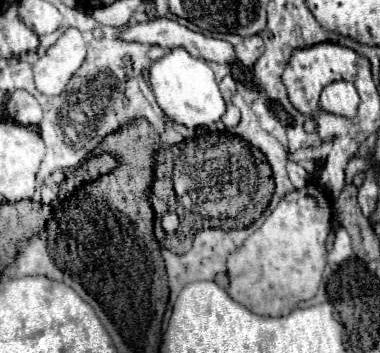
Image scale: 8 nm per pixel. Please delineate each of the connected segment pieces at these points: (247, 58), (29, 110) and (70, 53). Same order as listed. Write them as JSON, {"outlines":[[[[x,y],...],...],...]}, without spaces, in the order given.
{"outlines":[[[[260,35],[244,37],[244,41],[238,43],[234,49],[236,49],[236,57],[240,59],[240,63],[244,67],[252,67],[258,61],[258,57],[264,53],[264,41]]],[[[18,89],[10,95],[10,99],[6,101],[6,109],[8,115],[20,125],[40,125],[42,121],[42,107],[24,89]]],[[[66,29],[62,37],[34,63],[36,87],[44,95],[60,95],[68,79],[78,71],[86,57],[82,33]]]]}

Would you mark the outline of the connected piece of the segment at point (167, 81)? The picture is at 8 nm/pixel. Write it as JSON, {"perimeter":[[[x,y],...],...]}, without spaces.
{"perimeter":[[[172,49],[162,59],[152,63],[150,87],[166,117],[184,127],[208,127],[220,121],[220,117],[226,111],[226,103],[220,95],[210,65],[204,59],[192,57],[186,49]]]}

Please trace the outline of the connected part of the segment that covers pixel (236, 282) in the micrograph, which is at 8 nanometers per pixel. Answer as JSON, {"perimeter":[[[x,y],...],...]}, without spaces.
{"perimeter":[[[316,185],[294,189],[242,247],[228,259],[228,293],[258,315],[284,315],[298,301],[312,299],[326,265],[326,237],[330,233],[330,203]]]}

